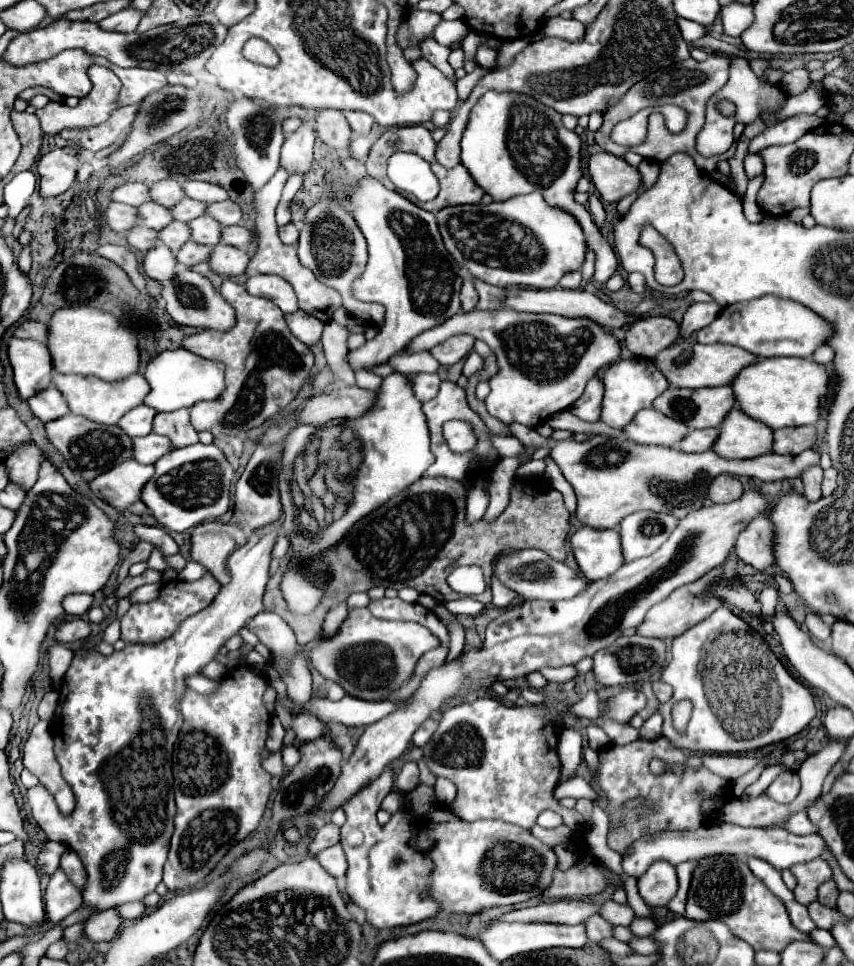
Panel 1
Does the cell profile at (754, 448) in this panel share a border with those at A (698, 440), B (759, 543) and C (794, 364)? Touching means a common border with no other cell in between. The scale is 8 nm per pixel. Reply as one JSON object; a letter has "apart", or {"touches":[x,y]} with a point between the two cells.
{"A":{"touches":[717,437]},"B":"apart","C":{"touches":[755,418]}}

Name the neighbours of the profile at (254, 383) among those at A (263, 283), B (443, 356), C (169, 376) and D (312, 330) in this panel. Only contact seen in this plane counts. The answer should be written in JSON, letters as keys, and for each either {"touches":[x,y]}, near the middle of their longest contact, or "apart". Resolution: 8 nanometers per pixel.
{"A":{"touches":[264,297]},"B":"apart","C":{"touches":[213,359]},"D":{"touches":[296,335]}}

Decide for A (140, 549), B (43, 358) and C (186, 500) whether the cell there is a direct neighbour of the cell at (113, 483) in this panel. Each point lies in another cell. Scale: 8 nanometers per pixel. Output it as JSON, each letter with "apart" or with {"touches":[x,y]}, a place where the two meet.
{"A":"apart","B":"apart","C":{"touches":[147,482]}}

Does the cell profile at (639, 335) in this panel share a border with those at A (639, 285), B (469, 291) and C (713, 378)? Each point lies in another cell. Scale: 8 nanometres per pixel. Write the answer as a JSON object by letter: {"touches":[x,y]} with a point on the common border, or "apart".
{"A":"apart","B":"apart","C":{"touches":[663,349]}}

